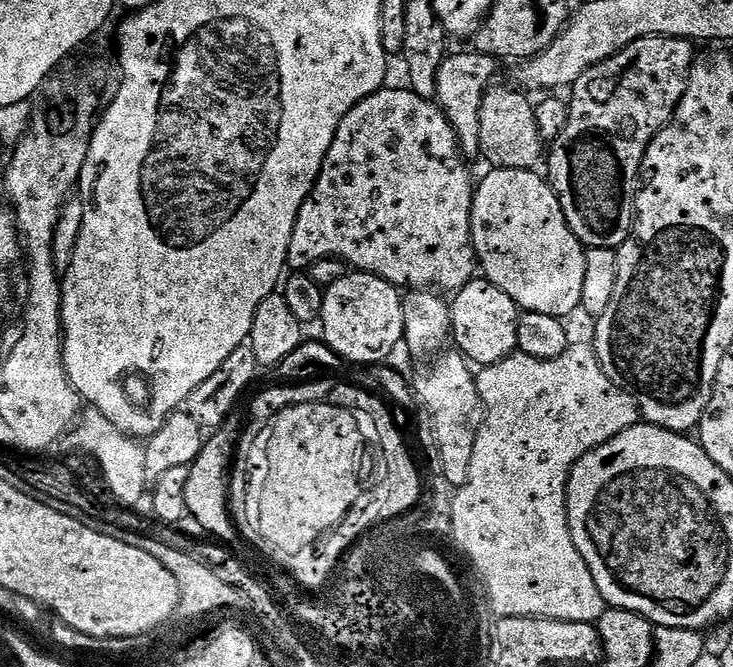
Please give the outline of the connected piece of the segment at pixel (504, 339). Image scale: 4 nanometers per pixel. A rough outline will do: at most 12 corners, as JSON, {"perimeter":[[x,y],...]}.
{"perimeter":[[483,278],[450,300],[451,339],[473,365],[517,351],[521,309]]}

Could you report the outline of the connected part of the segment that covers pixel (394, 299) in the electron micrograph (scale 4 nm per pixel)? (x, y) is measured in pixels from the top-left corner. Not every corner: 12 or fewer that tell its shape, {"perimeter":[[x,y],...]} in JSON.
{"perimeter":[[352,270],[323,289],[322,340],[359,366],[404,339],[401,289]]}

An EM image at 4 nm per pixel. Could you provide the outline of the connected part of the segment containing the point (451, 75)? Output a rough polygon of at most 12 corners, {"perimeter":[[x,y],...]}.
{"perimeter":[[475,50],[445,56],[434,100],[465,161],[477,159],[474,122],[502,64]]}

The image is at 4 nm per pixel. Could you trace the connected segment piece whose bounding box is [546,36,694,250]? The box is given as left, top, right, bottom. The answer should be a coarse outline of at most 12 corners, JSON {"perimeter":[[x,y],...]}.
{"perimeter":[[647,36],[571,85],[546,179],[585,249],[632,233],[644,152],[693,41]]}

